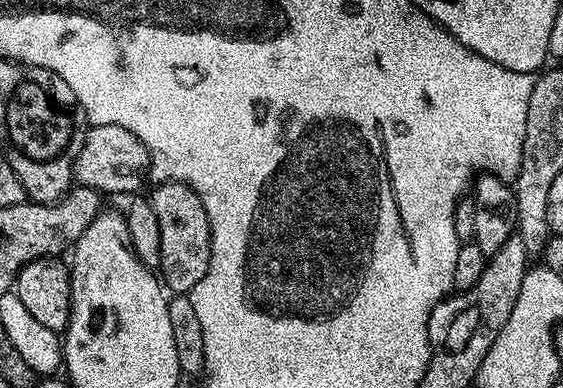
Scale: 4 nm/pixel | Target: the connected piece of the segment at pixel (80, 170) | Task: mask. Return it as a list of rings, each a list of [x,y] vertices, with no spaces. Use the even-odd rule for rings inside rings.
[[[102,124],[101,126],[89,127],[84,136],[82,152],[79,153],[73,166],[73,177],[82,186],[93,187],[99,190],[101,195],[126,194],[131,195],[148,174],[148,150],[126,128],[118,124]],[[134,190],[134,191],[131,191]]]

